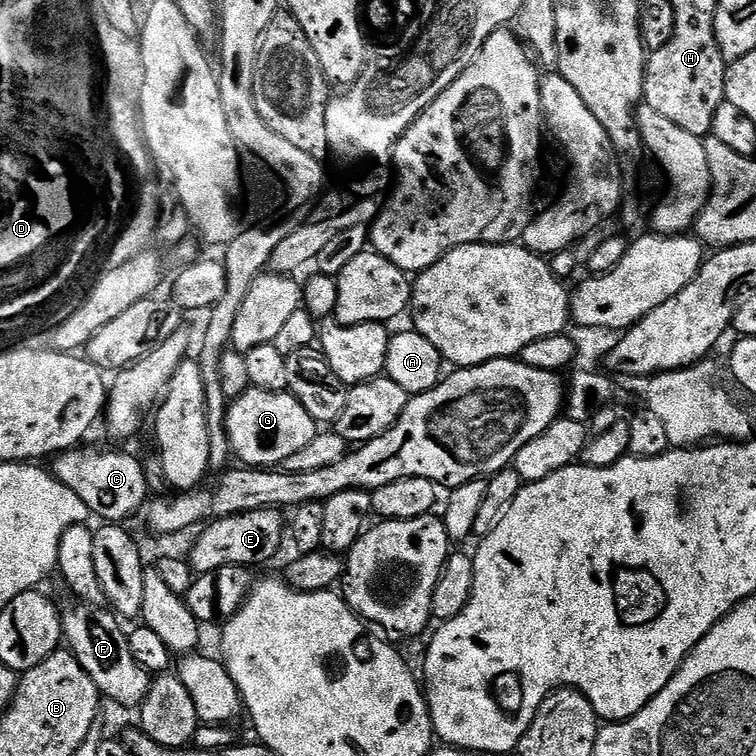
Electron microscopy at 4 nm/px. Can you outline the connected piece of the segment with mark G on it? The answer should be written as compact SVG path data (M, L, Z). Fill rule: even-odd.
M249 387L237 400L227 405L227 430L231 455L241 465L271 469L283 465L290 454L310 446L318 431L316 419L291 392L267 392Z

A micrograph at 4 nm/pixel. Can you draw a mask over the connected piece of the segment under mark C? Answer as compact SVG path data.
M77 446L59 453L51 461L52 475L86 502L93 517L101 516L104 522L128 522L124 520L130 519L136 511L137 515L150 496L141 461L128 452L99 452L96 448L84 447Z

